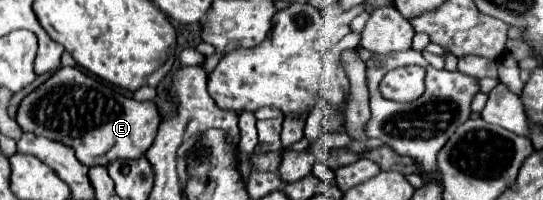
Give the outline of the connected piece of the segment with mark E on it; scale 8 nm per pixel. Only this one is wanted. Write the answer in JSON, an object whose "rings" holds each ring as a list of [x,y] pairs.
{"rings":[[[60,68],[18,106],[16,122],[24,134],[44,136],[76,152],[76,158],[92,166],[108,166],[112,160],[140,158],[154,142],[160,116],[154,102],[136,102],[116,90],[116,86],[92,78],[78,68]]]}

